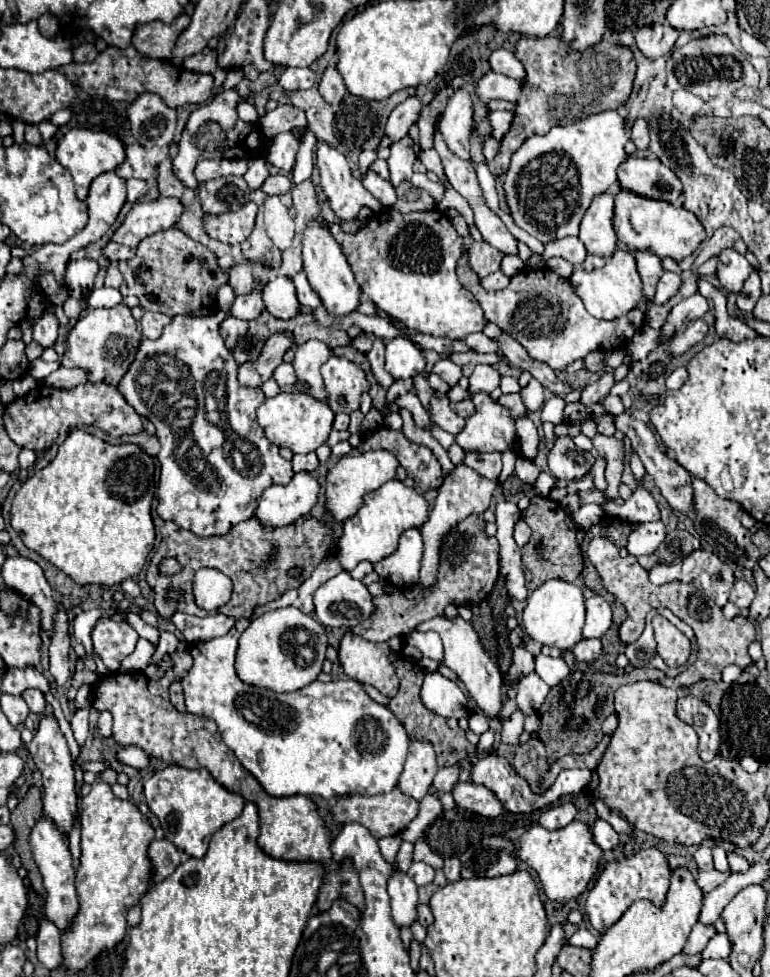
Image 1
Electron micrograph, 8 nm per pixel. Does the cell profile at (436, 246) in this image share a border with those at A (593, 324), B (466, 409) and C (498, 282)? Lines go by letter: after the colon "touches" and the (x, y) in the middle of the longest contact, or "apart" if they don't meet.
A: touches (467, 288)
B: apart
C: touches (490, 273)

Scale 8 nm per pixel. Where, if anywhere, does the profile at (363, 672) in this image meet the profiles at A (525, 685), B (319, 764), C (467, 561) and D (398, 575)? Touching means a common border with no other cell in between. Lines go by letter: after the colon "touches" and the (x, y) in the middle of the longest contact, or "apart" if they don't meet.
A: apart
B: touches (355, 681)
C: touches (359, 635)
D: apart

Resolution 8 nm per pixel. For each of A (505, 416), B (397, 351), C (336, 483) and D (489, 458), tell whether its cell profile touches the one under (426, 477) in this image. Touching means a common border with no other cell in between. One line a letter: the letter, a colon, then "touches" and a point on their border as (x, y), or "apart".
A: apart
B: apart
C: touches (381, 449)
D: apart

